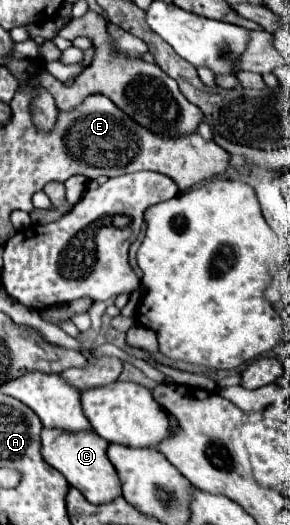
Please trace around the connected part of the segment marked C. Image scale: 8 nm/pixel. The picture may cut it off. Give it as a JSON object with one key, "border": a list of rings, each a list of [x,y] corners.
{"border":[[[43,428],[41,430],[41,456],[43,460],[59,470],[67,482],[77,488],[91,504],[107,504],[121,494],[119,476],[113,464],[107,460],[107,442],[99,438],[95,432],[63,432],[57,428]]]}

